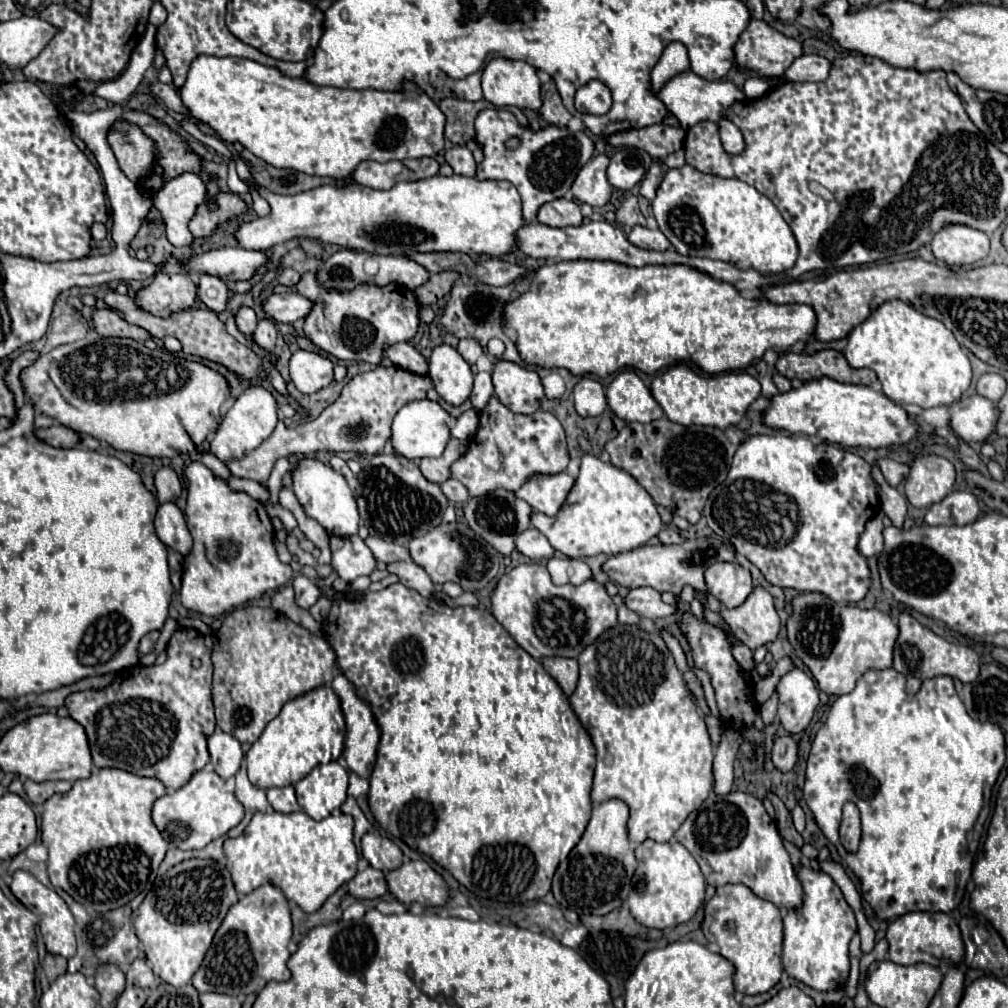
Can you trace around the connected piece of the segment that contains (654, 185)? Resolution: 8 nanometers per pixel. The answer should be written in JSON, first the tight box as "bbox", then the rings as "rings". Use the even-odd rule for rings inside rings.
{"bbox":[641,160,663,200],"rings":[[[653,160],[649,170],[647,170],[647,176],[645,180],[641,182],[641,196],[645,196],[647,200],[653,200],[655,198],[655,192],[659,188],[659,182],[661,182],[661,176],[663,176],[663,170],[661,170],[661,162],[659,160]]]}

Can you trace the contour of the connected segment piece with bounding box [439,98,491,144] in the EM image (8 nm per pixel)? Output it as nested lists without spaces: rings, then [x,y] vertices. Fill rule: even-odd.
[[[445,98],[439,108],[443,110],[447,122],[445,122],[445,136],[453,144],[465,144],[469,142],[469,136],[475,138],[475,128],[473,122],[479,116],[481,110],[489,108],[491,104],[485,100],[479,102],[465,102],[457,98]]]

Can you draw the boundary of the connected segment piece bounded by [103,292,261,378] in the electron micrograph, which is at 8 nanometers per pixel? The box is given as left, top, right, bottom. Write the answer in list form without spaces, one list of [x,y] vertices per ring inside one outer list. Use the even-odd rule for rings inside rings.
[[[107,292],[103,300],[105,300],[105,304],[109,308],[121,310],[125,314],[125,320],[129,324],[135,324],[135,326],[145,328],[153,338],[175,336],[183,344],[183,352],[185,354],[193,354],[193,356],[199,356],[199,358],[207,358],[207,360],[219,362],[219,364],[227,366],[229,370],[233,370],[235,374],[239,374],[241,378],[255,378],[261,372],[261,362],[259,362],[257,354],[251,348],[247,348],[241,342],[237,342],[225,330],[225,322],[221,322],[219,316],[213,310],[207,310],[207,308],[205,310],[201,310],[201,308],[189,308],[189,310],[175,312],[169,318],[157,318],[157,316],[151,316],[147,312],[141,312],[135,306],[133,298],[129,298],[129,296],[121,296],[117,292]]]

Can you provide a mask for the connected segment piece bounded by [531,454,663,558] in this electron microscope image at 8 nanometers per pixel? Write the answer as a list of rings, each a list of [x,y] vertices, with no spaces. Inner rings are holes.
[[[593,454],[581,458],[579,478],[575,480],[567,502],[561,506],[559,514],[531,514],[531,524],[545,534],[553,550],[569,558],[585,558],[595,554],[619,554],[625,550],[639,548],[657,536],[663,528],[661,516],[639,482],[625,470],[603,462]]]

